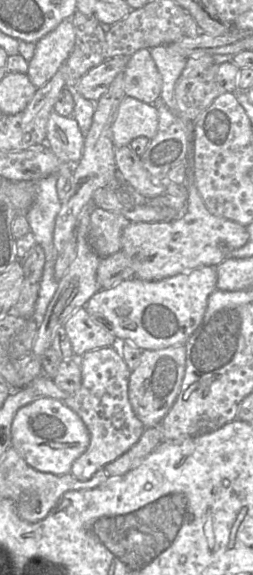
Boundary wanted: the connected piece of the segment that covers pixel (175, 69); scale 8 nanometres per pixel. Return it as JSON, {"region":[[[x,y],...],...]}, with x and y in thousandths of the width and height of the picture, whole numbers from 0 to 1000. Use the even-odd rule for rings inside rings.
{"region":[[[680,78],[605,82],[589,89],[640,134],[640,157],[628,170],[644,174],[684,200],[704,203],[688,151],[735,111],[735,101],[692,87]]]}

